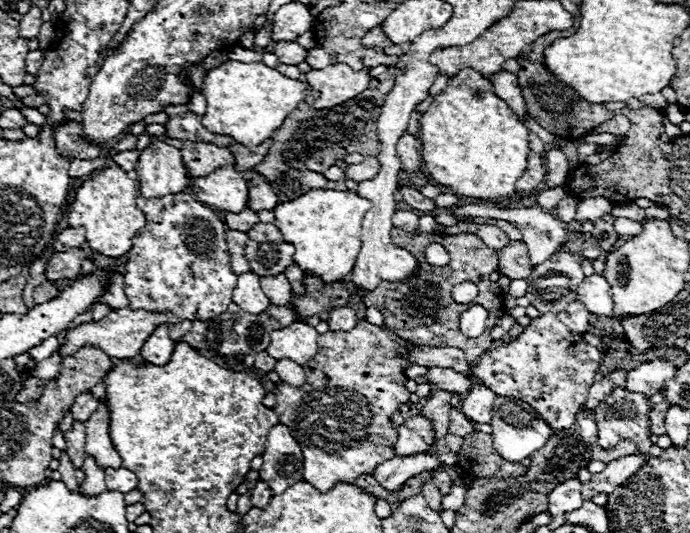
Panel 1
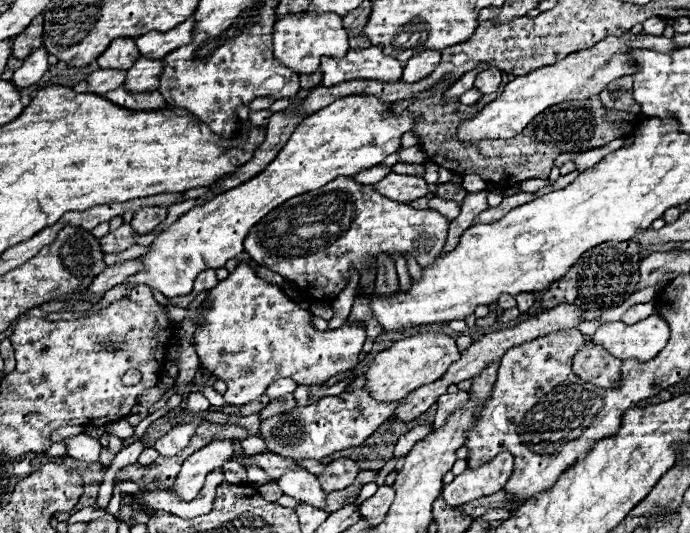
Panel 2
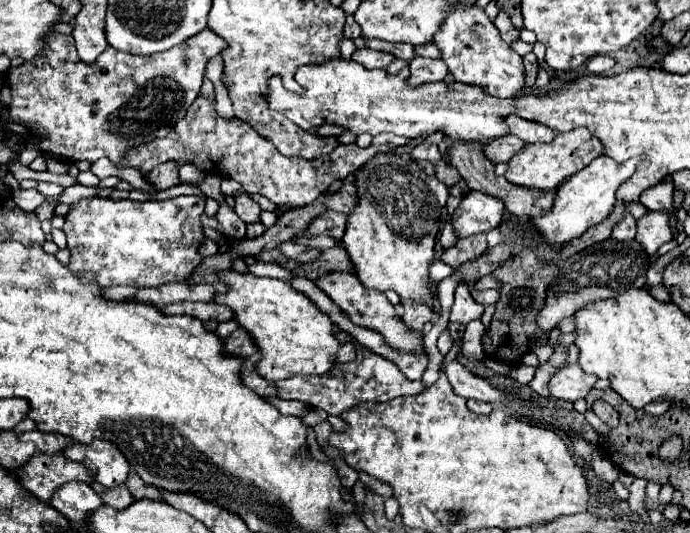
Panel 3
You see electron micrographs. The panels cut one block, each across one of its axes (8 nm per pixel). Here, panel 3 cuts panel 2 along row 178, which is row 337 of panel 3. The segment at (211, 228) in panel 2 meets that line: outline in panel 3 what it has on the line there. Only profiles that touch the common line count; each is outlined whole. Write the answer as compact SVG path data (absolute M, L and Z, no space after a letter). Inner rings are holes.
M224 270L224 272L218 272L218 280L226 286L226 292L224 294L216 294L212 302L216 304L224 304L232 310L232 320L238 322L240 328L244 328L250 338L254 340L258 352L262 354L260 362L256 364L256 370L262 378L266 378L268 382L276 382L276 380L284 380L284 378L290 378L294 374L302 374L302 376L320 376L320 374L326 374L330 368L332 368L332 362L350 362L354 360L354 344L344 344L340 346L340 342L334 338L332 334L332 320L328 318L328 314L320 312L316 308L314 302L310 302L304 294L296 292L290 284L282 282L282 280L276 280L276 278L258 278L258 276L252 276L250 272L234 272L234 270Z

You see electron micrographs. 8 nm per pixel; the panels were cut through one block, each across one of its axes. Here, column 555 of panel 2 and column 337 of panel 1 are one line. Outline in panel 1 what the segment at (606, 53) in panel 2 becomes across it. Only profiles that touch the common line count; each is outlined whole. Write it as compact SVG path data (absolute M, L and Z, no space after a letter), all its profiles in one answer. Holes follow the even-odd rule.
M330 64L324 70L310 70L306 78L310 88L318 92L316 98L308 98L310 108L338 106L358 96L358 92L366 90L370 82L368 68L354 72L348 64Z

